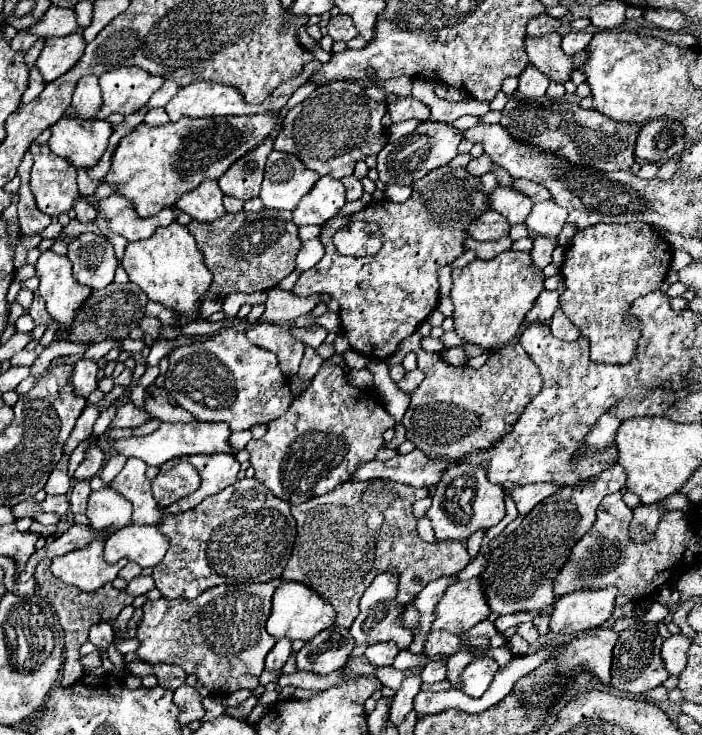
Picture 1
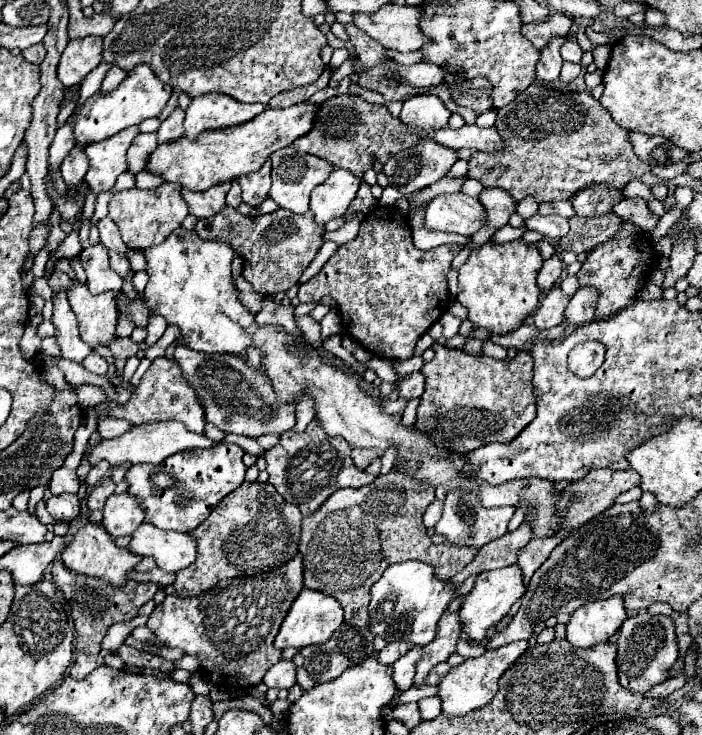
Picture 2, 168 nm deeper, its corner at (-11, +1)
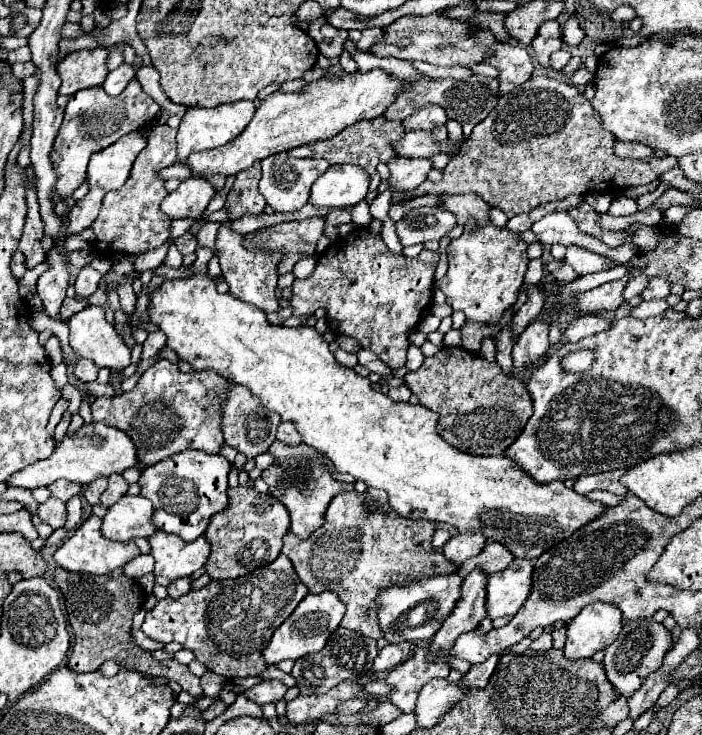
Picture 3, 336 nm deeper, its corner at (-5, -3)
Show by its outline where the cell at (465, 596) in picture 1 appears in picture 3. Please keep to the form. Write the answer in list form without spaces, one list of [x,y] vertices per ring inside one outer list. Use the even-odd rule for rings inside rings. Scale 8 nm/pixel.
[[[516,558],[506,570],[488,576],[486,612],[490,620],[514,616],[526,602],[532,584],[532,560]]]

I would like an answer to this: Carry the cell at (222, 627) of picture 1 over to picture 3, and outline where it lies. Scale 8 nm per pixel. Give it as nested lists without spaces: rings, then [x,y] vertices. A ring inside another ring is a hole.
[[[280,554],[266,568],[250,572],[234,580],[212,580],[200,590],[192,590],[180,598],[160,600],[142,624],[142,632],[156,642],[178,642],[192,650],[196,660],[210,672],[224,678],[258,676],[266,668],[262,648],[270,642],[274,628],[286,620],[290,612],[308,594],[306,586],[298,580],[290,558]]]

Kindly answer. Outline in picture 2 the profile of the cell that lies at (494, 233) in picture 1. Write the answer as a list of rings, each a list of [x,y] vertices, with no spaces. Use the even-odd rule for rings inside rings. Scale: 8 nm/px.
[[[442,194],[434,198],[424,214],[424,226],[428,230],[456,232],[472,236],[484,224],[484,208],[476,198],[466,194]]]

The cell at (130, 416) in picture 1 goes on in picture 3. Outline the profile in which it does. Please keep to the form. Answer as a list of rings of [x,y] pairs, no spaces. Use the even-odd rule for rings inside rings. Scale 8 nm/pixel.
[[[158,360],[140,376],[134,390],[114,398],[96,398],[92,416],[126,432],[134,440],[140,450],[140,470],[188,448],[218,454],[224,442],[218,410],[220,402],[226,398],[226,382],[230,380],[212,370],[184,374],[174,362]]]

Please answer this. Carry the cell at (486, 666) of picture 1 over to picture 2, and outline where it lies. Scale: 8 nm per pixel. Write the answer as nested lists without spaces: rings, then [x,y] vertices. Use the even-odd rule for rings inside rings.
[[[512,642],[498,650],[486,650],[482,656],[468,658],[458,668],[450,668],[450,672],[438,682],[438,698],[442,700],[442,714],[446,716],[464,716],[470,710],[486,706],[498,692],[498,678],[510,668],[510,664],[526,650],[526,642]]]

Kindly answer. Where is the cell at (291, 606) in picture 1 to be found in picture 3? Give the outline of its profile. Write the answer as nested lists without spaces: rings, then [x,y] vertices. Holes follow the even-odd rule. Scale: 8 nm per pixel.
[[[322,592],[322,594],[308,594],[298,606],[296,610],[282,622],[282,626],[278,626],[278,630],[274,632],[270,644],[264,648],[262,656],[268,664],[278,664],[286,658],[298,660],[310,652],[318,652],[324,648],[328,636],[340,626],[340,620],[344,616],[344,606],[338,600],[338,596],[334,592]]]

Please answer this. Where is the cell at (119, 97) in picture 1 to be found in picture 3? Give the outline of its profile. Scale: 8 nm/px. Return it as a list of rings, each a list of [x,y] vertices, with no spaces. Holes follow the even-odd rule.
[[[136,78],[130,80],[120,96],[108,96],[100,86],[76,92],[64,110],[64,122],[60,126],[52,152],[52,160],[58,172],[58,196],[70,196],[86,180],[86,166],[94,152],[114,144],[124,134],[150,124],[156,118],[158,110],[160,104],[142,90]]]

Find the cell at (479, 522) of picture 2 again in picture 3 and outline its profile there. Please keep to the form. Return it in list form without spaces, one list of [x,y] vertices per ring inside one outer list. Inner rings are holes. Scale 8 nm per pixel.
[[[460,532],[456,536],[450,536],[450,540],[444,544],[444,554],[448,560],[460,566],[466,558],[480,554],[484,546],[486,536],[482,536],[482,532]]]

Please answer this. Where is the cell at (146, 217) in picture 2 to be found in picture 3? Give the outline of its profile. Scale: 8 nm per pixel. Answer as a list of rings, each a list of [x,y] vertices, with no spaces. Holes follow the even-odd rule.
[[[168,124],[154,126],[152,134],[148,136],[148,144],[138,154],[126,184],[120,190],[108,192],[102,200],[102,210],[92,224],[92,230],[96,234],[96,242],[94,242],[96,250],[104,246],[106,250],[144,254],[148,250],[156,250],[170,238],[172,218],[168,218],[160,210],[160,202],[164,200],[164,196],[168,196],[168,192],[164,190],[164,180],[154,176],[154,172],[160,170],[162,166],[172,166],[176,162],[176,150],[178,150],[176,130],[170,128]]]

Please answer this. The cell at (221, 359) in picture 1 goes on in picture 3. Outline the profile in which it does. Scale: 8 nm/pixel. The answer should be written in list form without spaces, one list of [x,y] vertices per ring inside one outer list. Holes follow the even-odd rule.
[[[228,384],[226,400],[222,402],[222,434],[228,446],[244,452],[248,458],[256,458],[258,454],[266,452],[268,446],[274,442],[278,424],[280,416],[276,412],[270,412],[268,408],[262,408],[260,400],[248,388]]]

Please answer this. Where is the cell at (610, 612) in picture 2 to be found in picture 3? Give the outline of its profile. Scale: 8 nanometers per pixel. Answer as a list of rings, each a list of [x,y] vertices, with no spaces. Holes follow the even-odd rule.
[[[590,604],[568,622],[566,658],[592,658],[598,650],[610,646],[622,630],[622,612],[614,604]]]

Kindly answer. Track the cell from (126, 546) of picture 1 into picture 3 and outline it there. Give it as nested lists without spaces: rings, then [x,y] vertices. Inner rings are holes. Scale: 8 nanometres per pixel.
[[[156,530],[154,536],[148,538],[148,542],[152,548],[150,554],[156,560],[154,574],[168,580],[192,576],[206,564],[206,558],[210,554],[210,544],[204,536],[196,538],[194,542],[186,542],[176,534]]]

